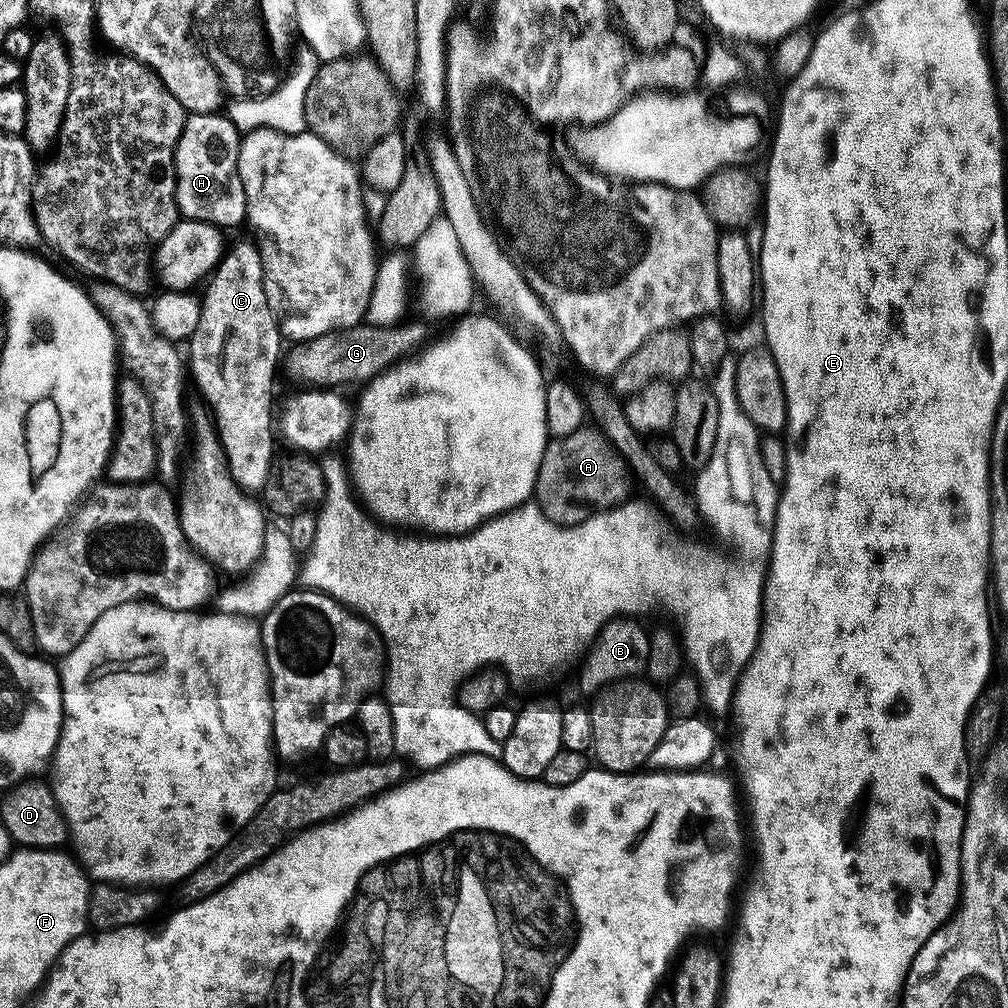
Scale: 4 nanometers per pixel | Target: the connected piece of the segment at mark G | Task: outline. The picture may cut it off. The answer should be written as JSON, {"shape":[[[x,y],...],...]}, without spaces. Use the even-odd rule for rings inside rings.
{"shape":[[[361,322],[351,328],[341,328],[338,332],[327,332],[313,340],[293,343],[289,347],[292,349],[289,352],[287,349],[283,357],[283,371],[288,371],[288,376],[294,383],[304,384],[300,386],[311,386],[316,390],[332,390],[340,386],[336,384],[352,384],[355,380],[367,382],[372,377],[385,372],[405,354],[411,353],[417,347],[415,344],[423,338],[422,325],[403,324],[393,327],[376,327],[370,323]]]}

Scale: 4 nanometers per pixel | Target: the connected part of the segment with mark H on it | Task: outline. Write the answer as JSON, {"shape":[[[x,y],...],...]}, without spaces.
{"shape":[[[198,112],[185,119],[184,129],[176,143],[176,206],[183,219],[215,224],[221,230],[232,228],[235,224],[245,223],[248,207],[244,197],[242,178],[238,174],[241,139],[240,129],[233,126],[227,115]]]}

